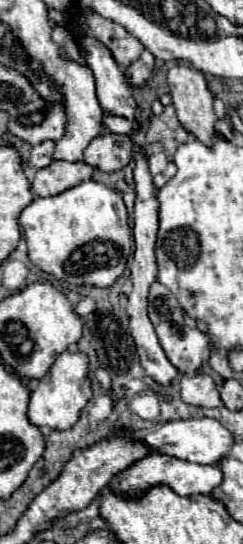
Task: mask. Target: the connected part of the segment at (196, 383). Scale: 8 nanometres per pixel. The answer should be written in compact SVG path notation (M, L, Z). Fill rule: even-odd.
M183 374L179 384L181 384L181 398L187 404L203 408L217 408L223 404L215 382L207 374L193 374L193 376Z

